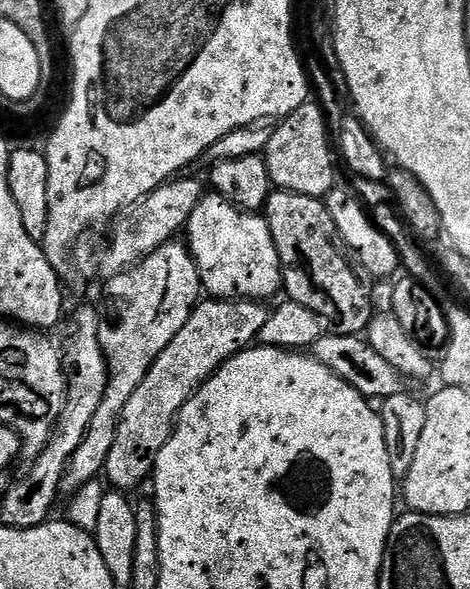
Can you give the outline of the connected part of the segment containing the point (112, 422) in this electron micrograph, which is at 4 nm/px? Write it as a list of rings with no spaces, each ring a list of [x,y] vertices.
[[[170,240],[167,242],[164,242],[162,246],[159,248],[155,248],[155,252],[151,252],[149,255],[146,256],[146,258],[141,259],[140,262],[137,263],[136,266],[128,269],[128,270],[123,270],[121,271],[120,274],[114,274],[112,277],[108,279],[109,283],[106,284],[105,286],[105,310],[103,306],[103,313],[100,315],[99,318],[99,325],[97,327],[97,339],[99,340],[99,344],[101,345],[101,351],[104,352],[105,354],[105,362],[109,366],[109,379],[107,380],[107,388],[103,392],[103,400],[99,404],[99,408],[95,412],[95,416],[91,416],[91,424],[89,425],[89,431],[85,433],[83,436],[83,444],[79,444],[79,448],[75,448],[75,456],[71,456],[71,460],[69,461],[69,467],[66,468],[65,470],[65,475],[63,476],[63,480],[61,481],[61,494],[65,496],[71,496],[76,492],[79,488],[83,488],[83,484],[87,484],[88,482],[100,479],[102,477],[103,471],[105,469],[105,465],[107,464],[107,456],[111,456],[111,444],[115,444],[115,432],[119,428],[119,416],[123,416],[123,408],[127,408],[127,400],[131,400],[131,395],[135,393],[135,388],[139,388],[139,384],[143,384],[143,376],[147,376],[147,372],[151,368],[151,364],[157,359],[159,356],[159,352],[163,352],[163,348],[167,348],[167,344],[171,344],[171,340],[175,340],[175,336],[179,336],[179,328],[183,328],[183,324],[187,324],[187,320],[191,316],[191,312],[197,307],[197,303],[202,301],[203,298],[203,287],[201,284],[201,277],[199,276],[199,272],[197,271],[197,265],[195,264],[195,260],[193,259],[192,254],[189,252],[188,245],[184,241],[177,242],[181,240]]]

